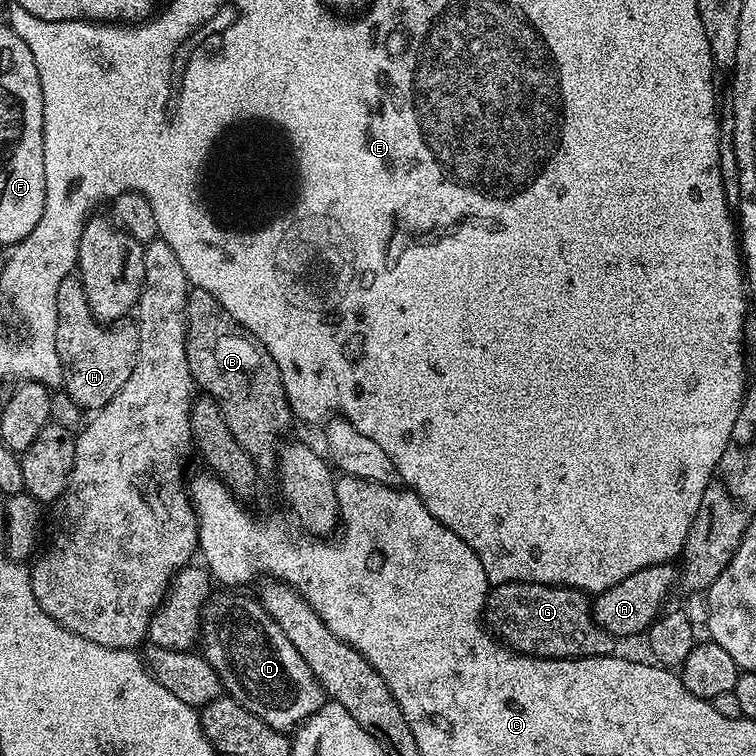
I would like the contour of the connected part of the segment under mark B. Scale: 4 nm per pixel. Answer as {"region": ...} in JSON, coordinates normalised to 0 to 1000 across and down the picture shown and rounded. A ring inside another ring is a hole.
{"region":[[[254,381],[249,389],[249,443],[245,455],[258,507],[266,515],[270,512],[269,517],[286,530],[304,574],[310,574],[313,585],[331,599],[345,620],[354,619],[358,614],[361,618],[368,608],[370,575],[389,558],[389,549],[381,534],[368,479],[362,479],[357,463],[352,463],[352,458],[336,440],[321,434],[302,414],[299,405],[294,405],[294,399],[283,394],[283,389],[266,381]]]}

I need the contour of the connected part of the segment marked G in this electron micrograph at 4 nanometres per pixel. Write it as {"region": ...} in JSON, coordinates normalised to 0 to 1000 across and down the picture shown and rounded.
{"region":[[[669,770],[668,772],[657,772],[647,782],[646,802],[640,806],[640,817],[644,829],[671,856],[679,862],[689,862],[693,868],[710,868],[712,870],[722,870],[724,873],[754,873],[763,868],[808,868],[816,861],[816,848],[802,832],[791,828],[791,823],[783,815],[783,794],[779,784],[771,783],[767,778],[750,778],[747,772],[708,772],[706,770]]]}

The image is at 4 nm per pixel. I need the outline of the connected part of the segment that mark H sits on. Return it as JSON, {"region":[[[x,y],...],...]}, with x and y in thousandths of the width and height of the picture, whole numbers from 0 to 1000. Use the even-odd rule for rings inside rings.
{"region":[[[101,362],[90,365],[77,378],[74,403],[79,422],[77,464],[87,488],[83,517],[90,517],[91,526],[106,540],[135,540],[161,516],[180,484],[185,460],[181,430],[175,426],[163,431],[134,429],[116,407],[111,380]]]}

